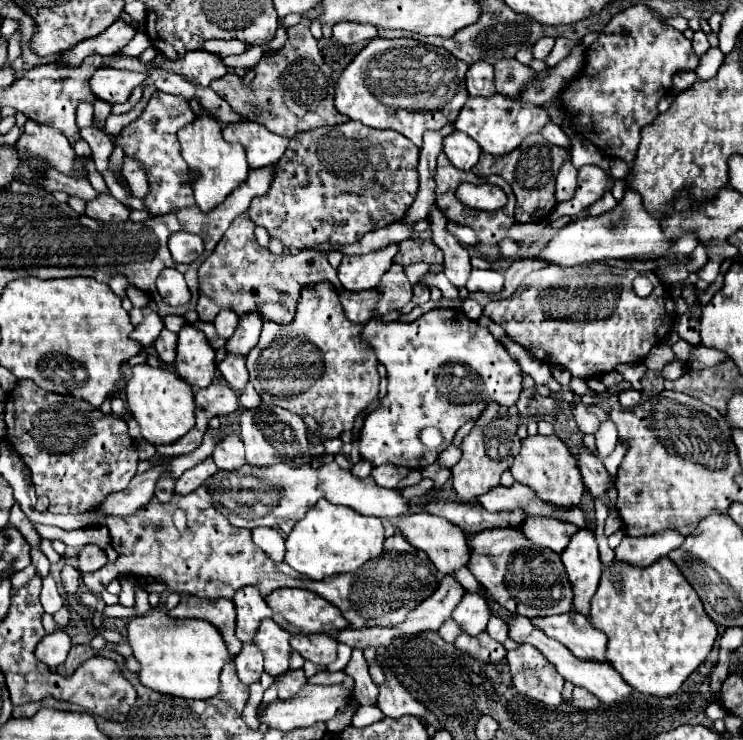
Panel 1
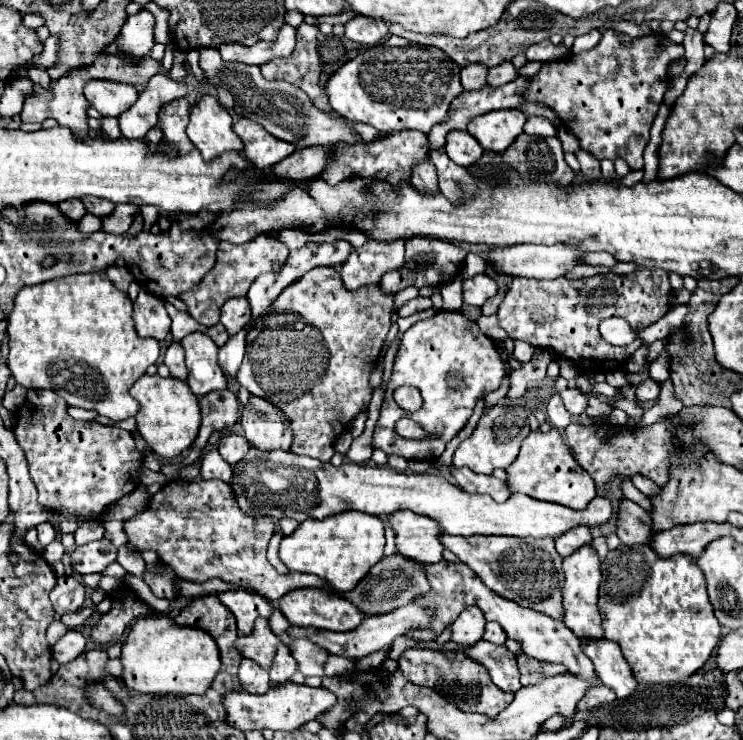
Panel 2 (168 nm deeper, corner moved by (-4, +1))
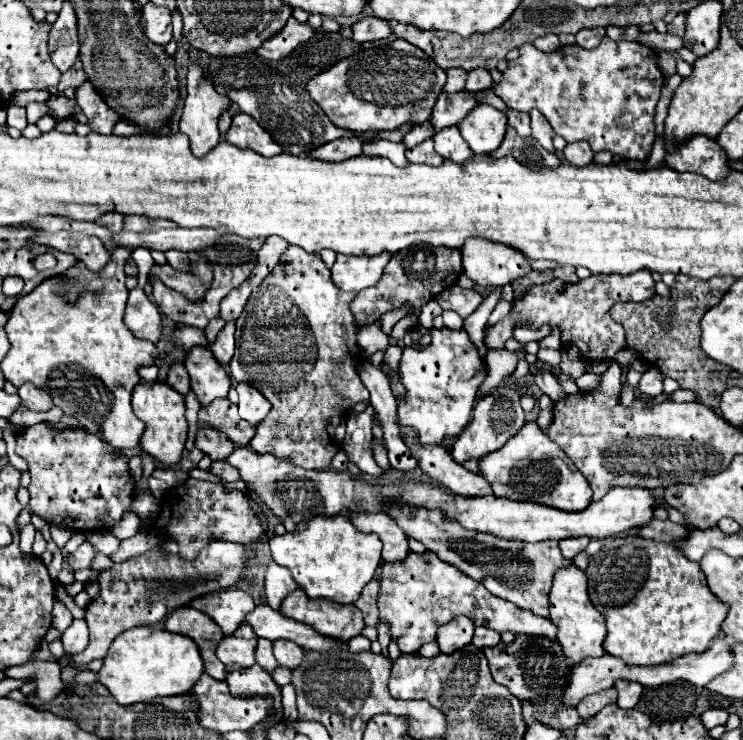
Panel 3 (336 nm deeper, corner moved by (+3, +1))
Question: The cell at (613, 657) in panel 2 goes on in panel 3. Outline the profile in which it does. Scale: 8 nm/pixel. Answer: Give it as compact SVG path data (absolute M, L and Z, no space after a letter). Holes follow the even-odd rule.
M619 680L615 684L617 692L619 692L619 698L617 698L617 706L623 708L623 710L631 710L637 706L639 698L641 698L641 692L643 692L643 686L641 684L635 684L635 682L625 682L625 680Z

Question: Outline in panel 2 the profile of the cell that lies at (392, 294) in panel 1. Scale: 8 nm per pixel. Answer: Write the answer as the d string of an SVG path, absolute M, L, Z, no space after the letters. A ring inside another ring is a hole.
M324 266L306 272L300 280L284 288L282 294L270 306L270 310L252 326L250 334L246 336L246 342L272 346L266 360L258 360L254 358L254 354L250 354L242 362L242 368L236 378L244 388L248 388L252 396L260 396L276 404L288 416L290 428L294 430L294 454L304 454L322 462L330 462L330 458L334 456L334 440L338 438L338 434L346 430L346 426L354 420L356 414L368 410L372 398L370 376L376 368L376 358L382 348L382 342L390 330L394 298L396 294L380 292L380 284L376 284L376 288L358 288L356 292L348 292L344 284L340 284L340 274L332 266Z

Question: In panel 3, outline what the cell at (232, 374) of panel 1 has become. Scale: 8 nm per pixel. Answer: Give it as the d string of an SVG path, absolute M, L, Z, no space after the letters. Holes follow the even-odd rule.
M235 322L225 324L225 328L219 332L217 340L213 342L211 352L213 352L213 356L215 356L223 366L229 364L229 360L231 360L231 356L233 356L233 352L235 352Z

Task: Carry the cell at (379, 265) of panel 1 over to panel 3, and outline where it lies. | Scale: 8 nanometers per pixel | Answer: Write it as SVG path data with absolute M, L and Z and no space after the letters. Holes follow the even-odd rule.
M389 252L379 256L337 256L331 274L337 288L345 292L359 292L377 284L383 274L383 268L391 260Z

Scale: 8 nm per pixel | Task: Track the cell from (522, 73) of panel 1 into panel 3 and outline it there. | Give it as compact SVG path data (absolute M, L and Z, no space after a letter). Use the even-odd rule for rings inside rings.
M473 70L473 72L469 72L467 82L465 82L465 90L473 92L473 94L481 92L481 90L487 90L491 86L493 86L493 80L491 80L487 70Z

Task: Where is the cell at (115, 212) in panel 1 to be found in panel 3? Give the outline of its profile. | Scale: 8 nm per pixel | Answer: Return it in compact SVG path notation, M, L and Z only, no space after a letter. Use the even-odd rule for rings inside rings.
M125 216L125 230L145 232L151 226L151 220L145 216Z

